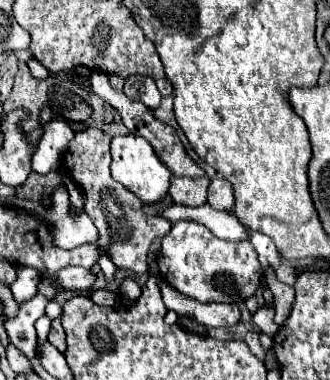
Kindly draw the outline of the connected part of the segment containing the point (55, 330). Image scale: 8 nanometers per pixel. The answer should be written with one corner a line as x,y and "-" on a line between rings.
55,319
55,321
51,321
49,343
51,343
55,349
59,349
61,353
65,353
67,345
65,345
65,333
63,333
63,327
61,327
61,319

